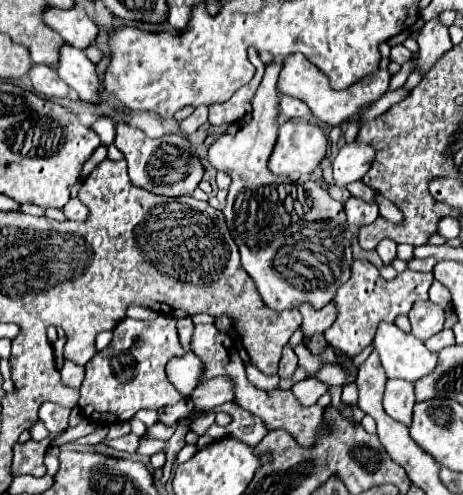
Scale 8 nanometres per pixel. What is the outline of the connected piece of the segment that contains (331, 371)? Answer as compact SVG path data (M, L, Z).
M338 363L325 365L316 375L320 381L334 386L343 385L346 382L347 376L348 371Z

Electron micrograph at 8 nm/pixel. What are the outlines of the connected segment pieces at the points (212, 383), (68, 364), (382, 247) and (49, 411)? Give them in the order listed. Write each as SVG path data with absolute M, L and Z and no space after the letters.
M215 377L214 379L206 381L204 385L198 385L194 389L194 393L190 395L196 415L198 413L208 413L212 409L216 409L222 403L233 401L234 393L232 390L232 381L226 377Z
M70 359L64 361L64 367L62 367L60 373L62 373L62 383L64 383L66 387L78 389L78 387L82 385L82 381L84 381L84 367L72 363Z
M382 239L376 247L378 255L382 257L382 261L388 265L394 257L396 257L396 241L390 241L390 239Z
M42 403L38 411L38 417L44 421L46 429L52 435L68 429L68 415L70 415L70 409L56 405L56 403Z

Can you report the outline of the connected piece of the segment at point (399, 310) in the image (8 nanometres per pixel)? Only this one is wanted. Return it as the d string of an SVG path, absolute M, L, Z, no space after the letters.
M354 261L350 279L338 289L334 297L336 305L336 323L326 329L324 339L338 347L348 357L358 355L362 349L366 349L372 339L378 321L394 321L398 315L408 315L412 305L420 299L428 299L428 289L432 285L432 273L414 273L414 271L402 271L392 281L382 279L378 269L370 261Z

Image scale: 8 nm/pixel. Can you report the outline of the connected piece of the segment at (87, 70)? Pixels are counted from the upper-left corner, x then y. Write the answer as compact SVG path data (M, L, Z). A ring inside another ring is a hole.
M62 45L56 73L82 101L98 101L98 89L102 87L102 83L96 75L94 63L90 63L80 49Z

